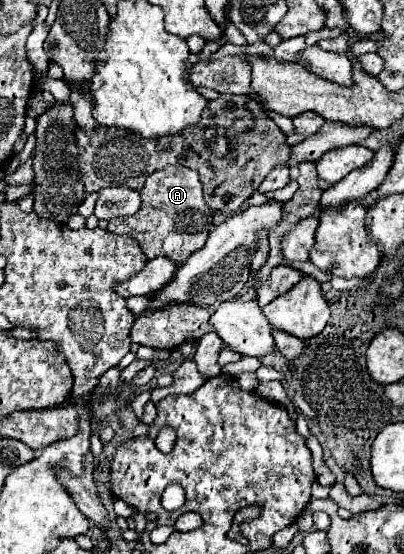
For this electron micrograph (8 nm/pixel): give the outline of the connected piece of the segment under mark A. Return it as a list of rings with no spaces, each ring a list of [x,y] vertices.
[[[170,165],[166,169],[154,171],[140,189],[140,199],[142,205],[136,215],[110,219],[106,229],[110,233],[134,237],[146,259],[168,257],[174,263],[184,263],[196,249],[206,243],[212,227],[212,211],[202,197],[198,173],[182,165]]]

